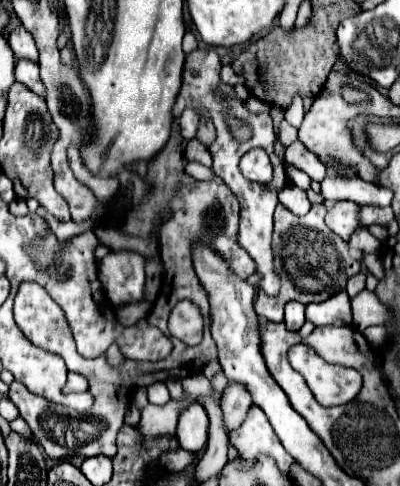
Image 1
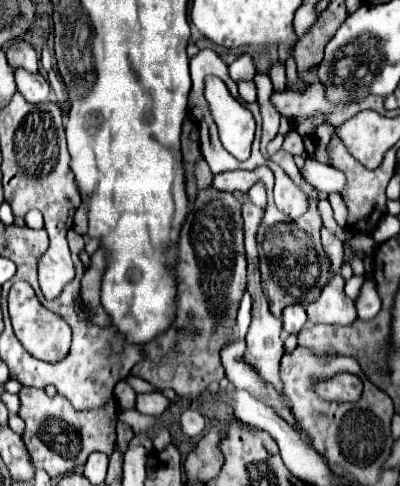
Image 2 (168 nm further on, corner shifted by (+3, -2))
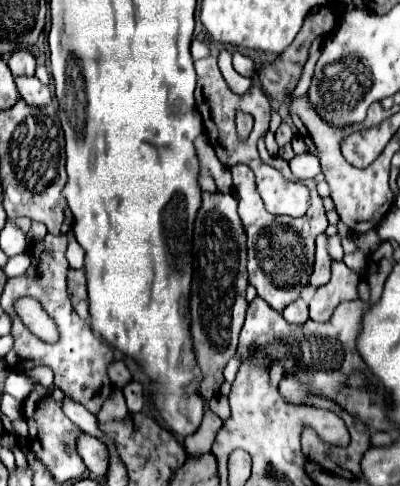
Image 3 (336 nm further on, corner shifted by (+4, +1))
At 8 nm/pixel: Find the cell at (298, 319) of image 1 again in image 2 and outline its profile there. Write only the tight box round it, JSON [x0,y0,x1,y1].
[283,305,307,333]

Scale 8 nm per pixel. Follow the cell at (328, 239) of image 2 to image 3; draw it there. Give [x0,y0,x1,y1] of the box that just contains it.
[310,234,332,286]

